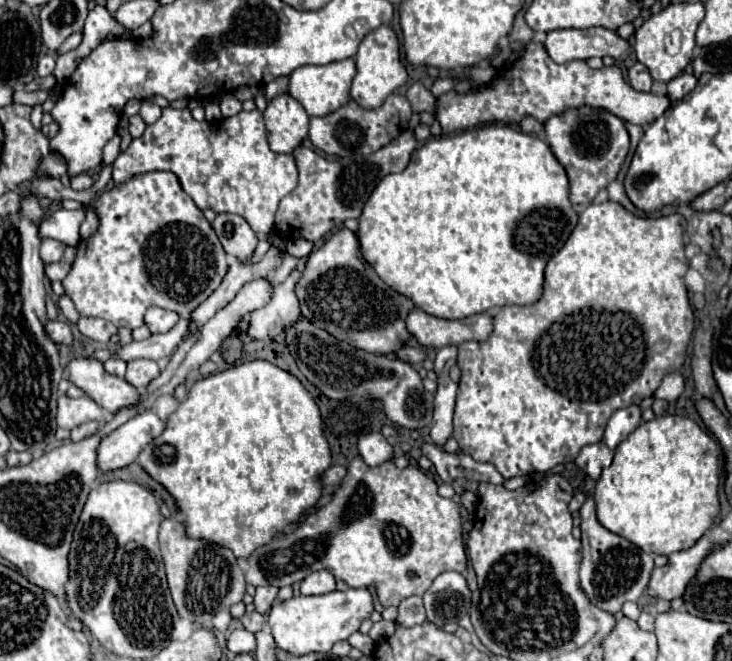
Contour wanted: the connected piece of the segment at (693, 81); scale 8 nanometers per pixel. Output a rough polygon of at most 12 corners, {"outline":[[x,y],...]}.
{"outline":[[681,73],[667,85],[671,99],[683,99],[697,85],[693,73]]}

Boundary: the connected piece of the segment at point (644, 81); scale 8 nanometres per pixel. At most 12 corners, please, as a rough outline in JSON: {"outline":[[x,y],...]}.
{"outline":[[643,63],[629,69],[629,85],[651,91],[653,79]]}

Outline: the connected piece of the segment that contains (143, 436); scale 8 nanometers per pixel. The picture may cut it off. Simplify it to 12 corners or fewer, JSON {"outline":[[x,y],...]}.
{"outline":[[153,411],[137,413],[103,437],[99,469],[133,463],[165,421]]}

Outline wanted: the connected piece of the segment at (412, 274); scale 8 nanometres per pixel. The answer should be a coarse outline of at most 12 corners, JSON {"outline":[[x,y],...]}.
{"outline":[[429,139],[359,217],[417,309],[531,305],[577,225],[549,145]]}

